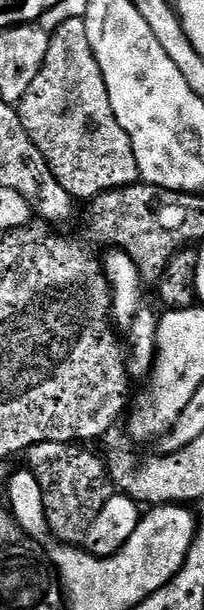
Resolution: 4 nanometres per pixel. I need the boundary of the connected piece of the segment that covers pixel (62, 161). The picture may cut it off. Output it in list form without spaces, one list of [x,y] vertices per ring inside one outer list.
[[[69,18],[69,22],[61,22],[61,26],[57,26],[50,37],[49,54],[45,56],[37,78],[33,78],[33,86],[25,90],[25,98],[17,106],[21,122],[29,138],[33,138],[33,146],[41,150],[57,182],[61,182],[61,186],[65,186],[65,190],[76,201],[90,202],[104,192],[140,183],[133,142],[129,142],[129,134],[121,130],[121,122],[117,122],[113,106],[109,106],[109,90],[105,86],[101,66],[93,54],[93,46],[89,46],[89,30],[83,18]]]

